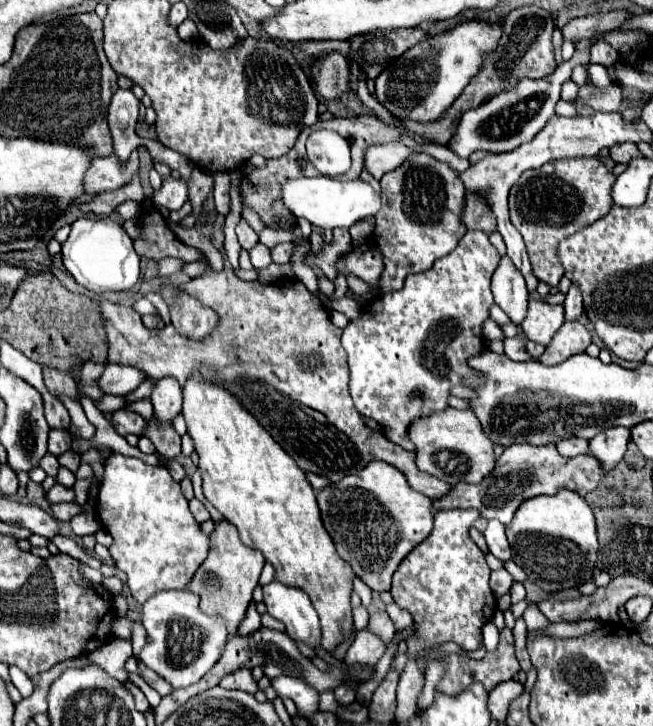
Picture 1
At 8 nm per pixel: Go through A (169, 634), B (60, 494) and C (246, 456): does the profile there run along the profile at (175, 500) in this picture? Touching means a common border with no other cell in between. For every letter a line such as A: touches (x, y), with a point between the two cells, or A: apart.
A: touches (164, 590)
B: apart
C: apart

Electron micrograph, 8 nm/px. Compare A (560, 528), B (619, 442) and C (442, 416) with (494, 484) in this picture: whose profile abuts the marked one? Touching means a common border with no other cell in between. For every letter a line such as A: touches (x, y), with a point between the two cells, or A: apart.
A: touches (544, 494)
B: touches (598, 462)
C: touches (478, 482)

